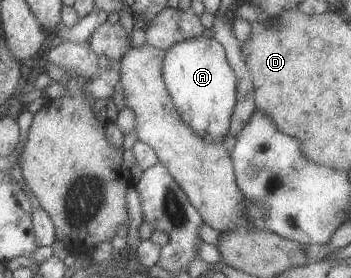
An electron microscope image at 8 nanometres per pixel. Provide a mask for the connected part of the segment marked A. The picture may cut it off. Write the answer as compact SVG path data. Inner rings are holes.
M202 36L176 43L166 52L165 65L163 66L165 81L181 117L190 125L190 128L194 129L194 132L204 137L206 141L223 143L226 140L226 134L231 134L231 122L237 107L238 96L237 72L230 64L226 47L216 38L210 39Z

